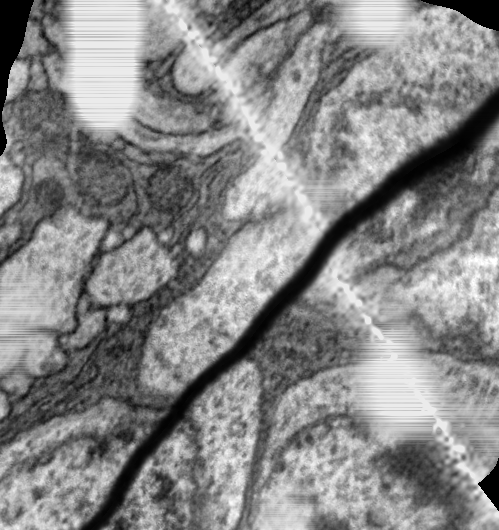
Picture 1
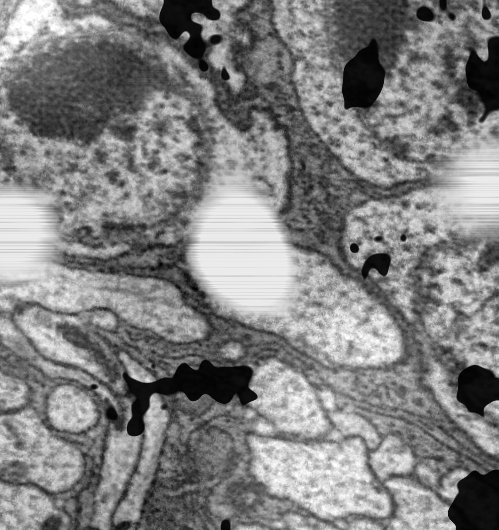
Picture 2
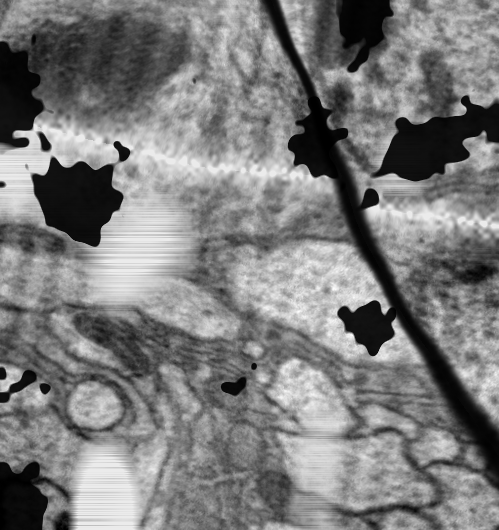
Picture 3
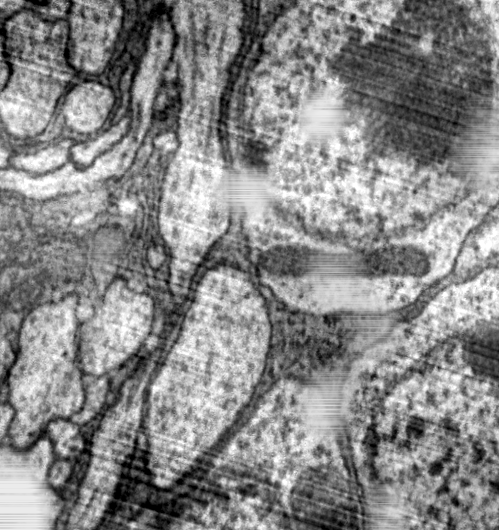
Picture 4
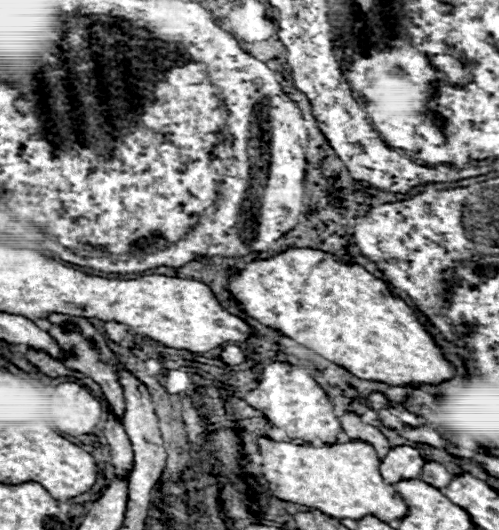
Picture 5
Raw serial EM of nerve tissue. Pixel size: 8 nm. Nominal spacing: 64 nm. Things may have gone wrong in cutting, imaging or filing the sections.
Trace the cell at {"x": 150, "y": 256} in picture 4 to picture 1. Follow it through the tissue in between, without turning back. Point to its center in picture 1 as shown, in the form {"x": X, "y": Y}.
{"x": 195, "y": 242}

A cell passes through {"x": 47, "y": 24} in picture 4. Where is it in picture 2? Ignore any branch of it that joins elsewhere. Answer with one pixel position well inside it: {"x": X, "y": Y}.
{"x": 18, "y": 447}

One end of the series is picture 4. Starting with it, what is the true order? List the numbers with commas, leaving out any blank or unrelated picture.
4, 5, 3, 2, 1

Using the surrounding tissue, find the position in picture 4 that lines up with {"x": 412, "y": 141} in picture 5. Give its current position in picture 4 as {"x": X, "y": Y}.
{"x": 389, "y": 414}

